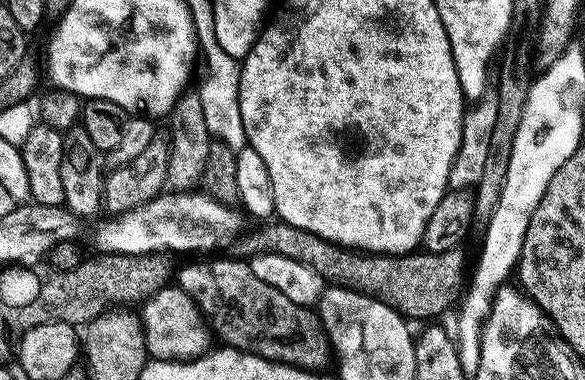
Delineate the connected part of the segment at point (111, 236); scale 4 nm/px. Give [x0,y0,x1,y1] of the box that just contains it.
[98,192,243,256]

